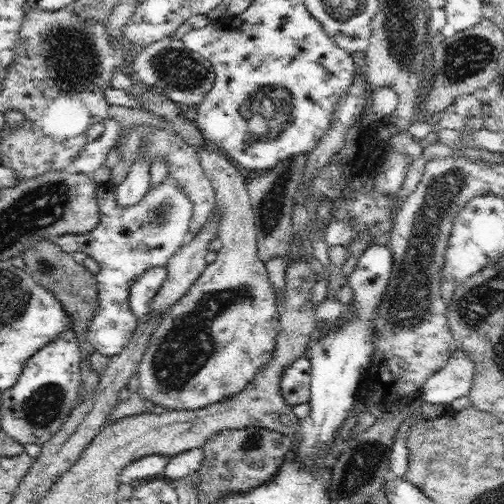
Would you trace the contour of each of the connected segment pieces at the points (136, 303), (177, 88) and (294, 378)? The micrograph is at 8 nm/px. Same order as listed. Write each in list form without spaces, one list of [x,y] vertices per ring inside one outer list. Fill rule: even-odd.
[[[155,266],[149,268],[140,278],[134,280],[130,287],[128,303],[130,303],[130,309],[136,317],[150,314],[152,299],[156,298],[156,294],[158,294],[166,277],[166,267]]]
[[[195,14],[185,20],[167,38],[153,42],[143,49],[133,50],[130,63],[131,69],[135,70],[136,76],[155,90],[156,94],[164,95],[178,106],[189,106],[194,109],[203,102],[204,96],[210,92],[215,81],[215,68],[213,64],[204,58],[200,53],[196,53],[184,45],[184,34],[192,28],[204,28],[210,22],[206,14]]]
[[[298,358],[281,375],[280,393],[292,407],[309,400],[311,383],[311,363],[309,358]]]

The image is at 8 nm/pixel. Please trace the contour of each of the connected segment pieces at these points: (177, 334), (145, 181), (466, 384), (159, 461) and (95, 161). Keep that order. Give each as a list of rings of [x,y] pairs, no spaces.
[[[210,143],[204,145],[205,148],[198,152],[198,159],[215,190],[219,212],[217,237],[222,241],[222,248],[217,252],[216,260],[206,266],[198,280],[190,286],[188,293],[164,316],[137,368],[140,393],[149,404],[168,411],[198,410],[236,396],[272,360],[281,330],[275,288],[270,282],[265,262],[257,255],[255,218],[245,172],[238,170],[240,167],[218,152],[215,146]]]
[[[138,154],[138,158],[131,163],[130,172],[122,184],[114,188],[115,201],[118,206],[134,206],[138,204],[150,189],[150,162],[143,154]]]
[[[452,348],[448,363],[420,390],[424,402],[449,406],[454,399],[467,396],[474,382],[474,363],[465,350]]]
[[[151,454],[135,460],[121,470],[119,482],[132,485],[132,488],[135,489],[148,479],[163,477],[164,467],[170,460],[171,457],[158,454]]]
[[[108,117],[104,120],[104,132],[100,138],[88,142],[73,160],[71,169],[89,176],[104,165],[108,152],[117,146],[120,134],[120,123]]]

